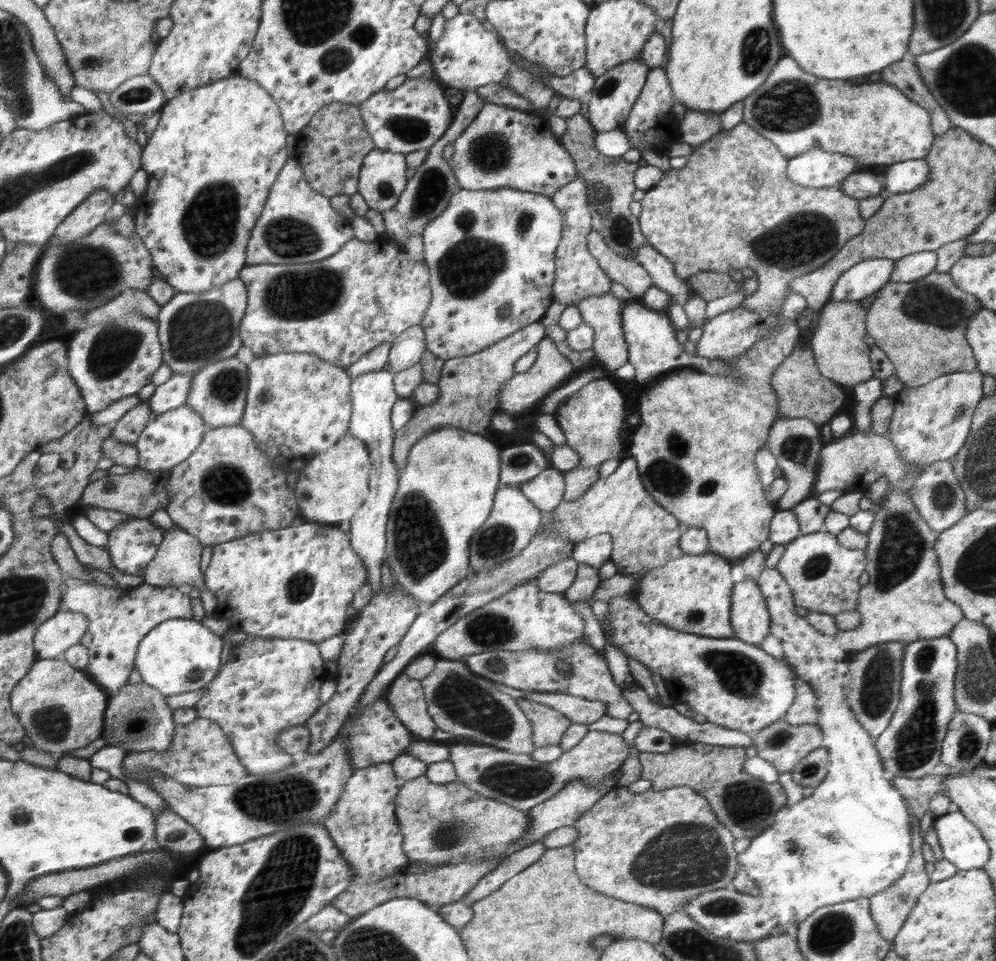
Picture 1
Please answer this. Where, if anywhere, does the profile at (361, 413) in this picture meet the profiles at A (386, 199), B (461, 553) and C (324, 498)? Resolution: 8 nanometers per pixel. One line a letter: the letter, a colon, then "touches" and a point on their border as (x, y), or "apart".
A: apart
B: touches (388, 516)
C: touches (370, 472)

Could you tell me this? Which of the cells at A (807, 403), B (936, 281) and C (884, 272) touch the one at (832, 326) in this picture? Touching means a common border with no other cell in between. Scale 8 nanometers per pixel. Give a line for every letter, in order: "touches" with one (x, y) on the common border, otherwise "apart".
A: touches (819, 371)
B: touches (864, 321)
C: touches (844, 301)

